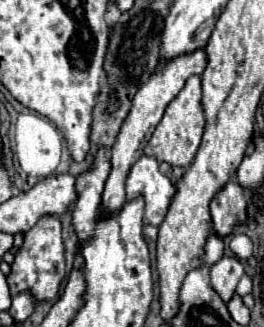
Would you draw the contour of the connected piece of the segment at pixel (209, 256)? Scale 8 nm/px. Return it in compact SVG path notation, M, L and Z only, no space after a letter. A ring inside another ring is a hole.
M211 234L209 240L207 240L207 246L205 246L203 262L205 262L207 266L213 266L213 264L217 264L221 258L223 258L223 240L221 240L217 234Z

